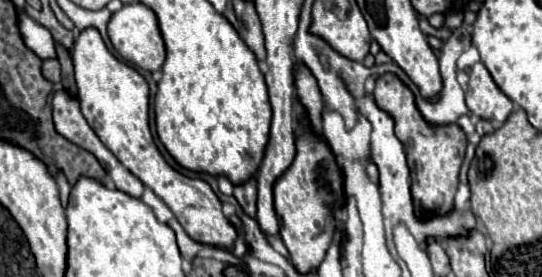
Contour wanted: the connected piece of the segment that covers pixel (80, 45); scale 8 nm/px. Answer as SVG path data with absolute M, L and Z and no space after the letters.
M82 29L72 47L74 79L78 85L78 101L88 125L100 141L114 153L114 157L134 173L146 187L150 187L176 215L184 231L204 245L214 245L232 251L236 231L222 213L222 205L210 185L202 179L190 179L174 171L154 145L148 125L148 83L124 61L116 59L104 45L98 29Z

